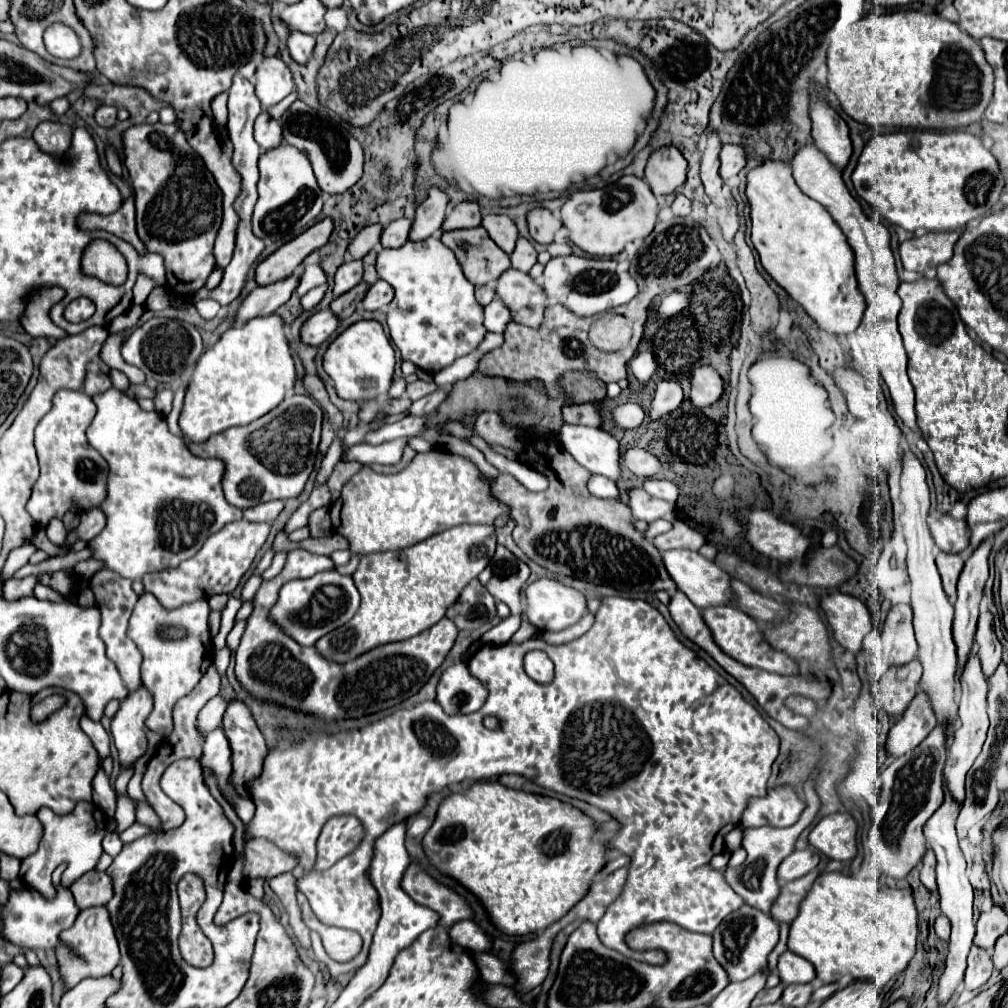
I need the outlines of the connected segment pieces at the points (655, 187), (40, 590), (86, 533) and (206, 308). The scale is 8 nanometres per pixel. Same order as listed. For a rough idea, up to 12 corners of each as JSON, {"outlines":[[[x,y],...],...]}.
{"outlines":[[[672,147],[648,157],[644,179],[654,195],[686,181],[686,159]],[[38,584],[34,596],[41,600],[70,601],[49,587]],[[98,509],[82,513],[80,525],[68,531],[62,547],[68,551],[78,539],[92,539],[104,527]],[[214,299],[196,301],[204,319],[218,315],[220,303]]]}

